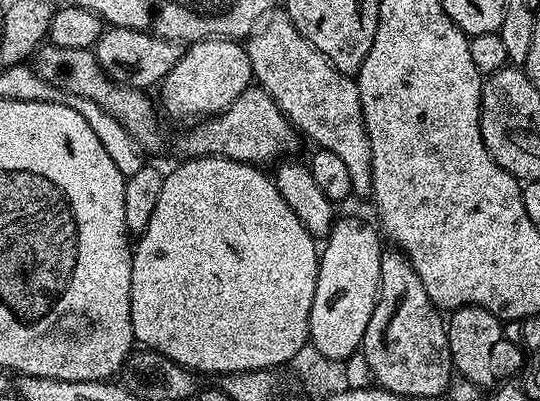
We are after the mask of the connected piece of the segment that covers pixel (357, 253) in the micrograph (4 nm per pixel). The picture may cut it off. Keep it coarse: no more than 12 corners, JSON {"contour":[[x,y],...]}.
{"contour":[[338,217],[318,257],[309,337],[343,362],[381,282],[375,226]]}

